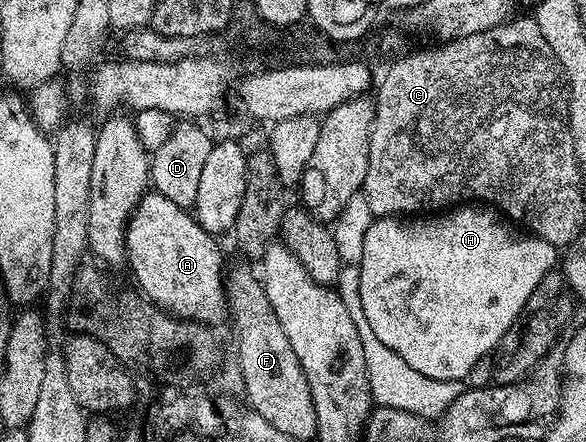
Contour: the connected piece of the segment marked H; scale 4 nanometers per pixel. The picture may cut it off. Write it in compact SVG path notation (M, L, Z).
M455 206L438 214L408 214L402 218L381 216L372 219L369 232L365 234L365 250L358 262L361 274L361 306L365 306L365 318L369 318L369 326L373 326L373 334L377 334L377 338L381 338L381 342L385 342L389 350L401 354L401 358L405 358L405 362L409 362L413 370L425 374L425 378L466 381L467 375L478 366L479 360L485 359L486 356L488 359L498 348L505 330L513 326L525 302L529 302L529 294L537 290L537 282L541 282L541 278L545 278L545 274L556 267L555 252L557 252L556 245L520 230L514 223L504 219L498 211L487 206Z

